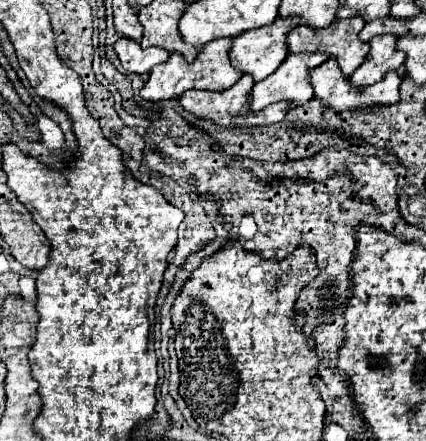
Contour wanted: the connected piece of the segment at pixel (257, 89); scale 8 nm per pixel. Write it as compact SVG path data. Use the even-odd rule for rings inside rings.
M288 54L276 72L264 78L264 82L254 84L252 112L260 112L276 102L286 102L290 106L310 102L314 94L308 82L308 72L326 60L324 54Z

